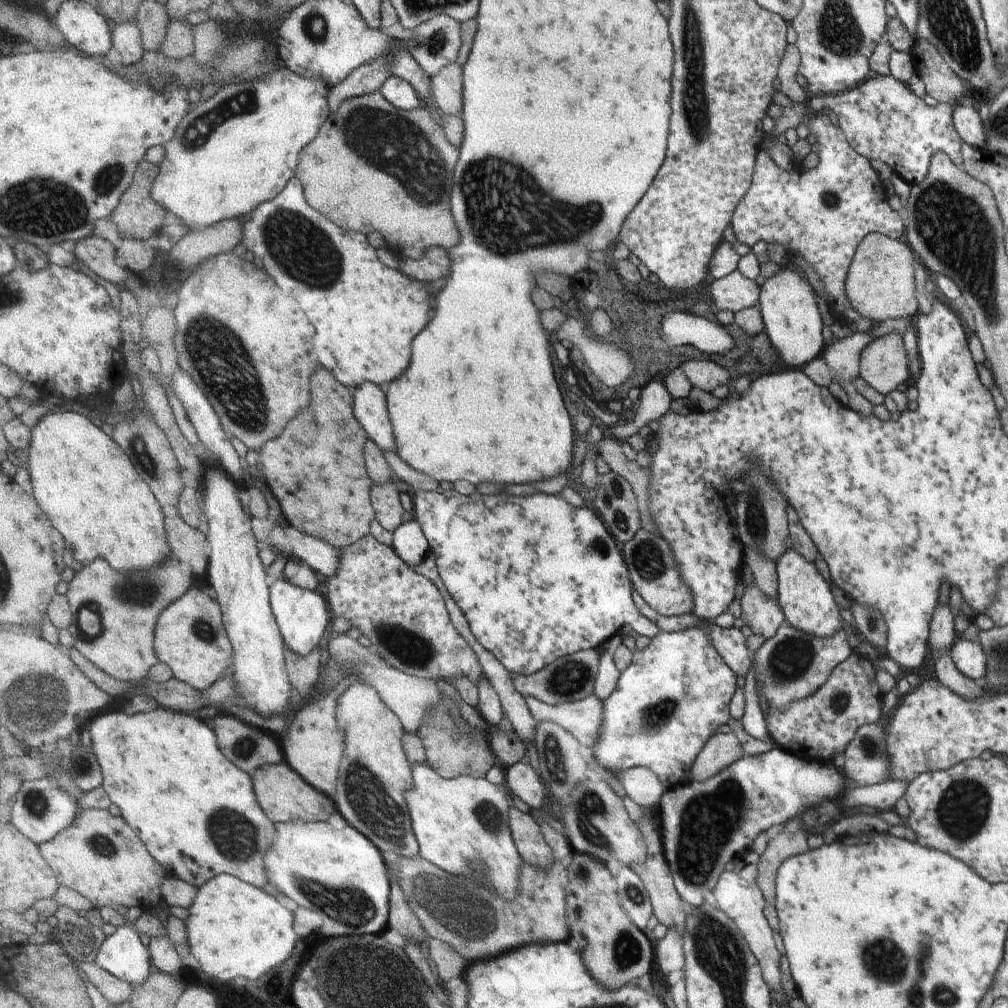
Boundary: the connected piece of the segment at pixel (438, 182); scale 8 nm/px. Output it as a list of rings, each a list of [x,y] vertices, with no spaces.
[[[377,91],[345,100],[339,107],[339,110],[331,114],[321,124],[321,128],[317,130],[315,140],[299,150],[299,166],[297,166],[295,176],[293,177],[298,178],[299,182],[304,186],[307,202],[310,202],[310,205],[315,210],[321,211],[324,215],[327,215],[327,218],[330,218],[333,222],[337,222],[345,230],[354,230],[365,234],[379,232],[385,238],[388,248],[393,255],[401,259],[409,257],[419,260],[423,258],[426,250],[431,247],[443,247],[449,250],[456,247],[462,241],[462,232],[459,230],[452,210],[451,194],[451,190],[453,190],[453,172],[455,172],[455,164],[457,164],[457,160],[460,157],[460,148],[456,147],[447,138],[446,130],[443,126],[435,123],[433,116],[429,114],[429,110],[425,110],[423,106],[410,111],[400,109],[399,107],[393,106],[381,91]]]

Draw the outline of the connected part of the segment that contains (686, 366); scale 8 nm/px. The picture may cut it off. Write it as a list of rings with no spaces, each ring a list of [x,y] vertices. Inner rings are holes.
[[[713,360],[685,361],[681,368],[694,387],[706,392],[715,390],[721,384],[727,384],[729,380],[727,371]]]

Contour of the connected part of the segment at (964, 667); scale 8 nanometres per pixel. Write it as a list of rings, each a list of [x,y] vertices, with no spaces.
[[[957,638],[949,650],[949,656],[953,666],[963,676],[981,682],[986,669],[986,656],[981,650],[980,643]]]

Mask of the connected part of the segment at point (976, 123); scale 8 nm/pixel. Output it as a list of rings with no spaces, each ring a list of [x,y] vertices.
[[[957,104],[951,118],[955,132],[963,143],[977,150],[984,148],[983,124],[973,107]]]

